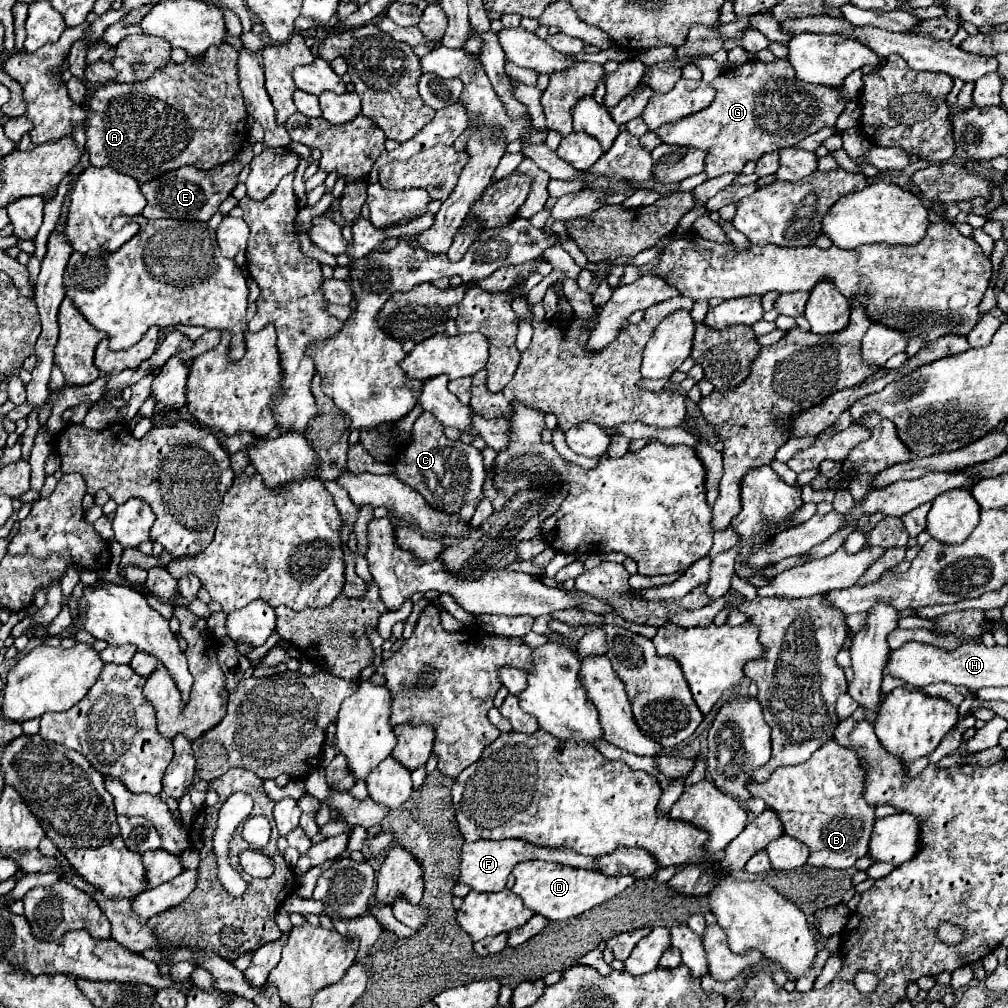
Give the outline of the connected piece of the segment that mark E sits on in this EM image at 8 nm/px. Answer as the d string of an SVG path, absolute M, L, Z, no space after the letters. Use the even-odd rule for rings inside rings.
M242 147L240 157L234 159L232 163L224 163L220 167L214 167L212 171L200 171L196 167L180 167L176 171L168 171L168 175L160 175L152 181L146 181L140 185L148 205L144 207L142 215L146 219L160 219L160 217L170 217L170 219L198 219L198 221L208 221L220 207L220 203L230 195L230 191L236 187L236 177L252 161L254 153L250 147Z

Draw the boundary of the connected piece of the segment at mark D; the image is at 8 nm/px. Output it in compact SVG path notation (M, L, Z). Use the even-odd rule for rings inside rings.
M522 861L512 869L516 883L512 891L524 901L528 909L540 913L552 921L564 921L576 917L606 899L622 893L628 885L634 883L634 877L608 877L602 873L594 873L588 869L576 869L568 865L556 865L548 861Z

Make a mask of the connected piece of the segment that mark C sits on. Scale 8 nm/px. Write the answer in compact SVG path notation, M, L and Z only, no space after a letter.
M424 411L412 429L412 441L404 445L396 457L392 459L394 475L418 491L428 505L436 511L444 511L448 515L458 513L468 501L482 499L482 485L486 479L486 469L482 463L482 453L472 445L462 441L452 441L444 435L444 425L436 421L436 417Z

